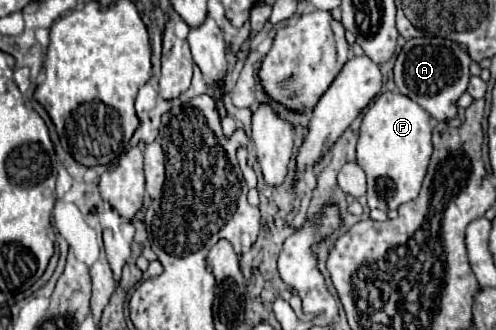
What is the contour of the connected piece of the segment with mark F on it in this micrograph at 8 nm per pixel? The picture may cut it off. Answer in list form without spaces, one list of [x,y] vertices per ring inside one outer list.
[[[382,92],[364,114],[356,154],[356,162],[364,168],[368,178],[368,206],[384,212],[396,210],[398,206],[414,200],[422,188],[432,156],[430,114],[404,94]]]

